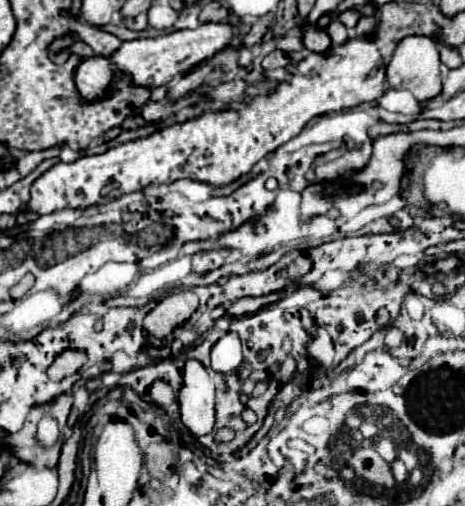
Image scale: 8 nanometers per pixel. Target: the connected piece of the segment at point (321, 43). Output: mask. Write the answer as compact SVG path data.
M305 22L299 28L301 28L303 44L305 44L307 50L311 50L311 52L323 52L323 50L327 50L327 46L331 46L331 40L329 40L327 32L319 32L315 24Z

